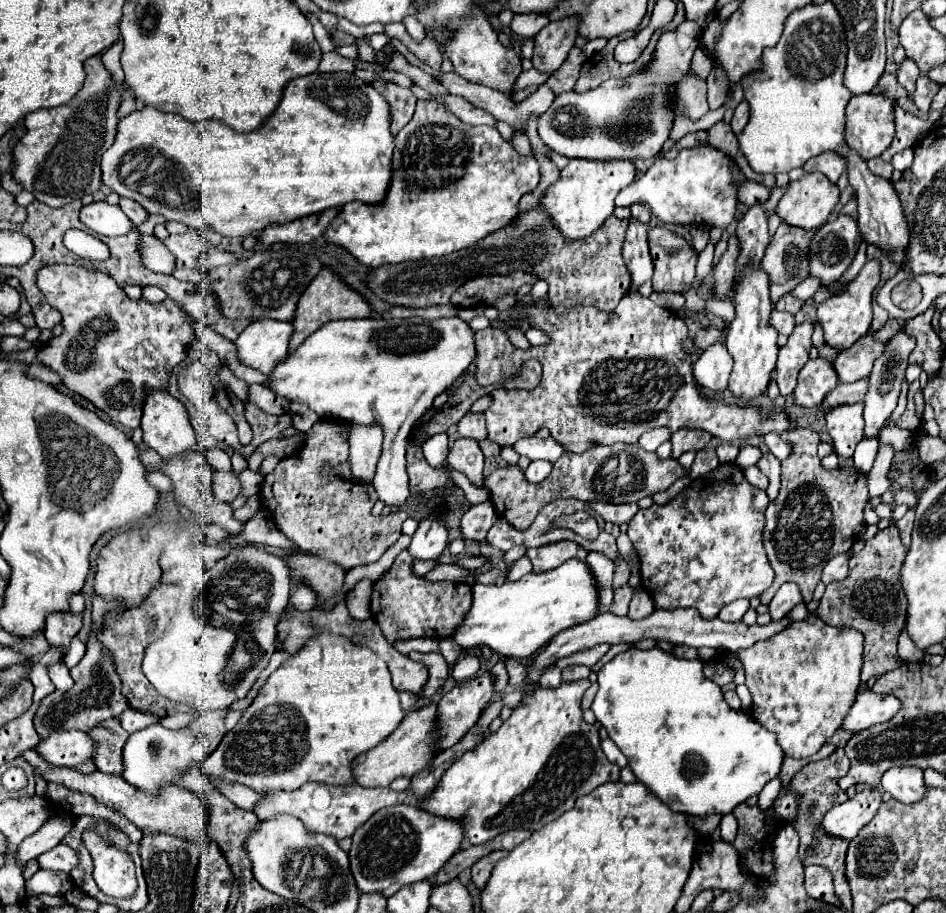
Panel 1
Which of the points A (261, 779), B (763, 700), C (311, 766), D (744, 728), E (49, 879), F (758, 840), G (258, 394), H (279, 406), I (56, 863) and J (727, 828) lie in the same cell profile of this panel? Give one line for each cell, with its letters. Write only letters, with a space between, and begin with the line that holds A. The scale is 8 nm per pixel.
A C
B
D
E
F
G H
I
J

